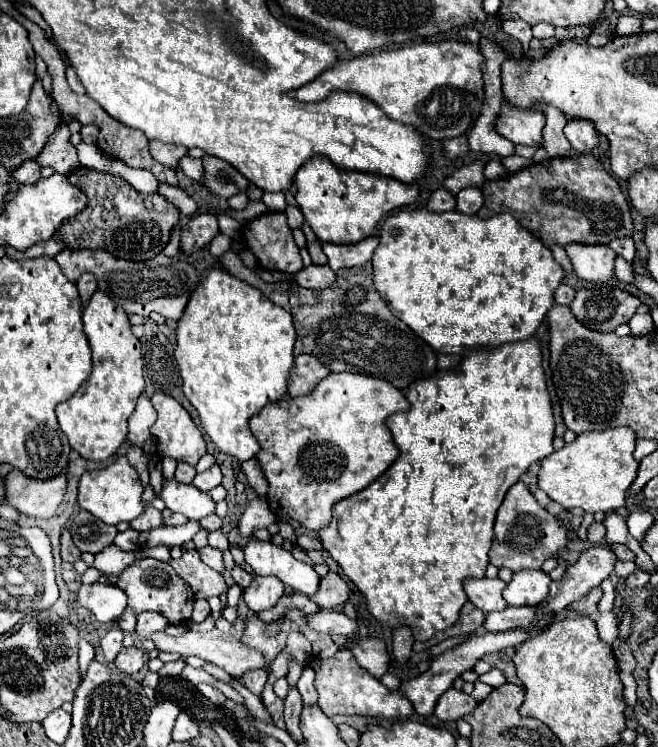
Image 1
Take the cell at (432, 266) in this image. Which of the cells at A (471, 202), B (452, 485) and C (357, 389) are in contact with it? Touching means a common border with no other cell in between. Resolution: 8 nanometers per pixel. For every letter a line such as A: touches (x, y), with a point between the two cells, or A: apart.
A: touches (463, 213)
B: touches (499, 345)
C: apart

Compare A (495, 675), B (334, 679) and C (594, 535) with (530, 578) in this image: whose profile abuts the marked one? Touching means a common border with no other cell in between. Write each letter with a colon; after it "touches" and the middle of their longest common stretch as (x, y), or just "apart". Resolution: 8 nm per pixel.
A: apart
B: apart
C: apart

